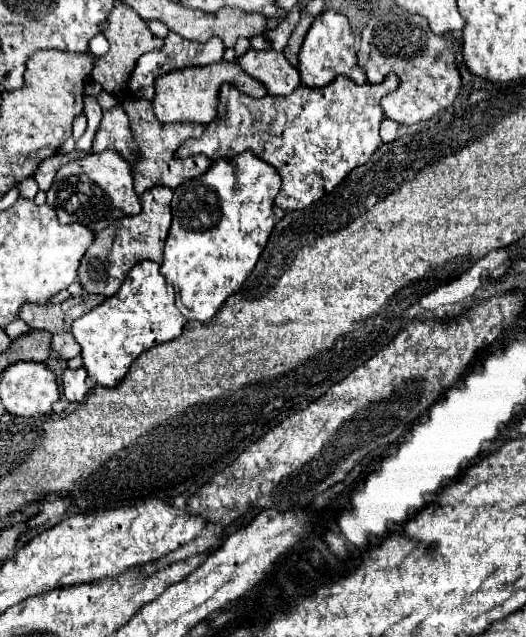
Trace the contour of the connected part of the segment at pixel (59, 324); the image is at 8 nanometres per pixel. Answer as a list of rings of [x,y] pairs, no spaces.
[[[78,294],[70,296],[62,304],[24,304],[18,316],[32,328],[32,330],[48,330],[52,334],[52,350],[70,360],[80,354],[80,344],[72,336],[72,322],[92,310],[94,306],[102,304],[106,296],[102,294]]]

